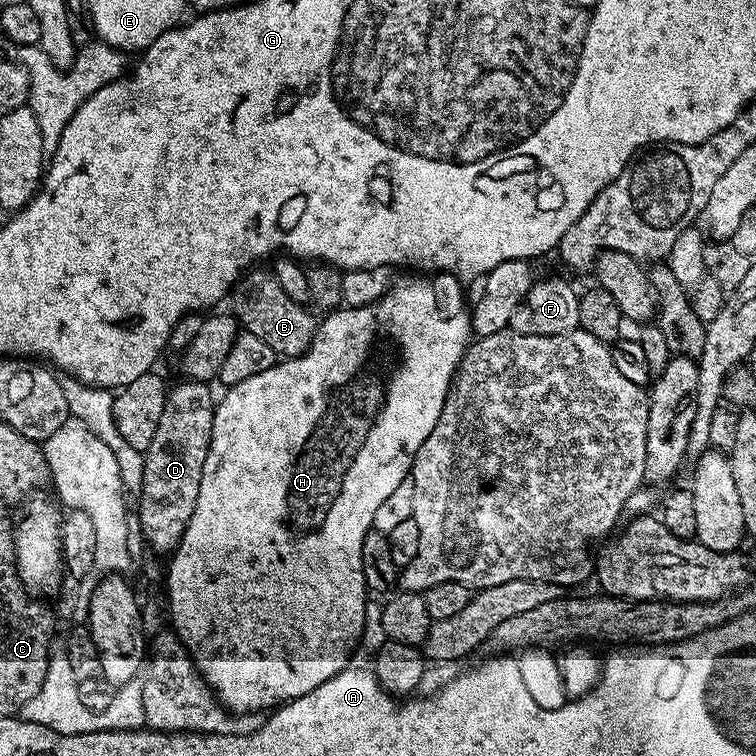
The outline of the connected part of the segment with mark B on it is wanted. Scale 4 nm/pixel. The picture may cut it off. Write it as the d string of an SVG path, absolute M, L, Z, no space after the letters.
M251 269L237 281L230 294L232 314L243 331L261 338L278 358L300 357L309 349L316 336L317 317L314 318L314 314L305 305L287 297L271 271L258 269Z

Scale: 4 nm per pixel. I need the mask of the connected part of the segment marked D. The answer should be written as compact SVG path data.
M185 379L184 384L171 385L168 397L162 406L162 418L150 446L143 452L144 473L138 497L138 515L141 518L142 534L153 553L176 551L182 534L194 514L198 502L198 482L202 482L202 466L210 450L212 423L214 422L214 396L203 380Z

